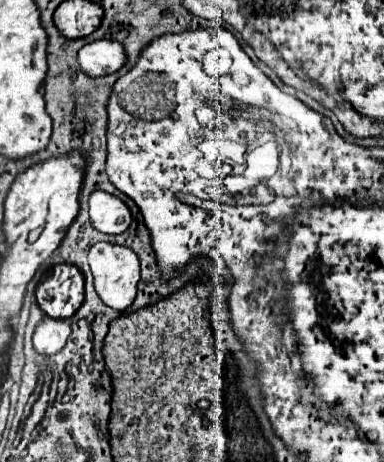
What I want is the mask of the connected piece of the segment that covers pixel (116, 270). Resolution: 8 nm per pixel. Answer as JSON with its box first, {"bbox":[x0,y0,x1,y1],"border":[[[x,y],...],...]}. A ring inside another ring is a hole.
{"bbox":[89,243,139,311],"border":[[[95,243],[89,249],[89,267],[95,277],[95,291],[105,301],[105,305],[123,311],[133,303],[139,283],[139,261],[129,247],[115,243]]]}

